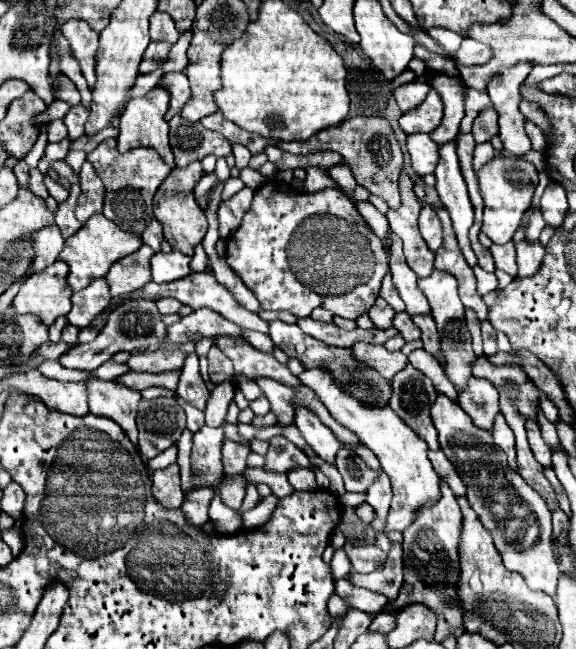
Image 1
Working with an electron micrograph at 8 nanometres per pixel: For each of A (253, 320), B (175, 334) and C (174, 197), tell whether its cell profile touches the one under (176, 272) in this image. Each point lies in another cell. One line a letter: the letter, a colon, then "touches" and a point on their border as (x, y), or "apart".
A: touches (180, 278)
B: apart
C: touches (182, 253)

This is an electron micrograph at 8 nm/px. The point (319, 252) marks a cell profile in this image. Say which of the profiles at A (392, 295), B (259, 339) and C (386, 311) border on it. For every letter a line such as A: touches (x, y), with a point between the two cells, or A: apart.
A: touches (381, 283)
B: apart
C: touches (373, 304)

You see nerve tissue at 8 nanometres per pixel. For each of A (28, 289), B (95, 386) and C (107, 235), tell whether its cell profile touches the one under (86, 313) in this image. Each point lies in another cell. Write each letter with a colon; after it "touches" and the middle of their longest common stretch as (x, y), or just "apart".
A: touches (71, 304)
B: apart
C: touches (89, 284)

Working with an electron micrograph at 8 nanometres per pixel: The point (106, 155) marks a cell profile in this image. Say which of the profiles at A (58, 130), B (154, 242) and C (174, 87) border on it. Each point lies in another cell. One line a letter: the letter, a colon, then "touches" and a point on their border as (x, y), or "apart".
A: apart
B: touches (146, 224)
C: apart

